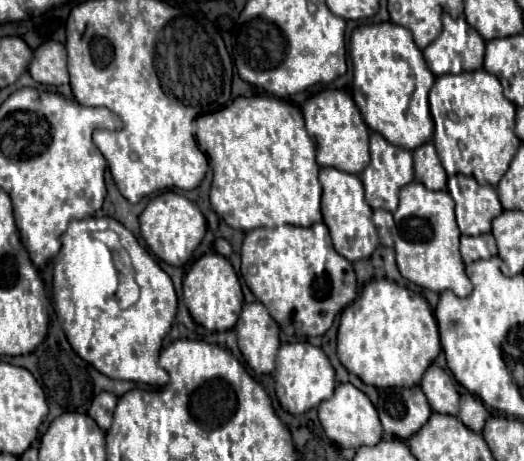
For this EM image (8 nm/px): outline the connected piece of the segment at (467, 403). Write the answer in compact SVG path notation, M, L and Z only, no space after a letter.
M464 393L458 417L462 419L462 423L466 423L466 427L470 427L476 433L482 433L484 421L488 417L488 409L484 407L484 403L476 395Z

